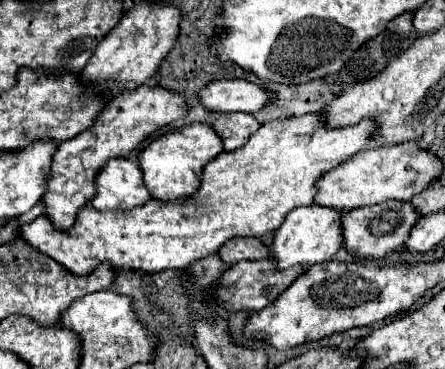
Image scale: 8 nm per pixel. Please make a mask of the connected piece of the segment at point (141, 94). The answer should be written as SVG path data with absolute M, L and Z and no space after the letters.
M143 84L141 88L135 88L133 92L121 92L115 96L107 108L99 114L95 124L77 134L71 140L65 140L59 144L53 164L51 164L51 180L49 180L49 190L41 198L45 202L45 214L53 220L57 228L71 228L77 210L91 202L97 190L97 174L101 172L103 164L107 164L111 158L125 158L131 154L147 136L157 132L159 128L185 118L189 112L189 106L185 104L185 96L173 90L167 90L163 86L147 86Z

